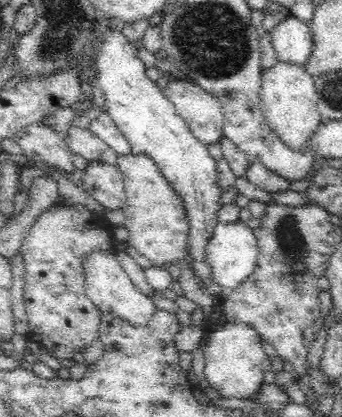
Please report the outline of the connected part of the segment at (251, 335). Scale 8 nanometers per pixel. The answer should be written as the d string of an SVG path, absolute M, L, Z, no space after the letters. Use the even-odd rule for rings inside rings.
M228 323L220 331L209 334L202 349L205 355L204 379L210 387L208 397L211 397L214 391L214 395L222 399L236 399L236 401L251 399L263 382L265 371L262 360L266 354L262 349L259 333L246 324L230 325Z

